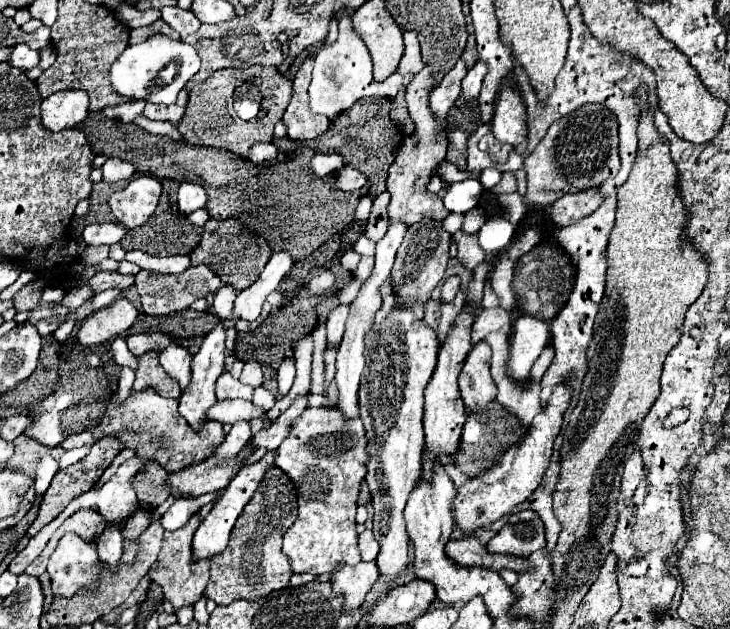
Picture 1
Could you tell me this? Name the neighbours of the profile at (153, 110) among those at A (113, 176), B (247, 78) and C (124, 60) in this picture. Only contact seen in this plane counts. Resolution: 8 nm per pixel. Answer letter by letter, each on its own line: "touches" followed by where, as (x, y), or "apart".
A: apart
B: touches (184, 107)
C: touches (164, 103)

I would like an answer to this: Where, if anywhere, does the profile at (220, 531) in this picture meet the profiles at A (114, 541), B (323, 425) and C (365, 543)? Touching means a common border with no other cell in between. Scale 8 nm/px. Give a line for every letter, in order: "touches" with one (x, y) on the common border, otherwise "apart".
A: apart
B: touches (273, 458)
C: apart

